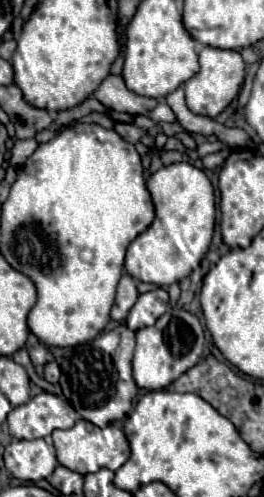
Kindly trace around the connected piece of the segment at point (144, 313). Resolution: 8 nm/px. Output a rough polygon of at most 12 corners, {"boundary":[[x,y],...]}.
{"boundary":[[163,288],[145,292],[129,310],[133,332],[153,326],[169,306]]}

